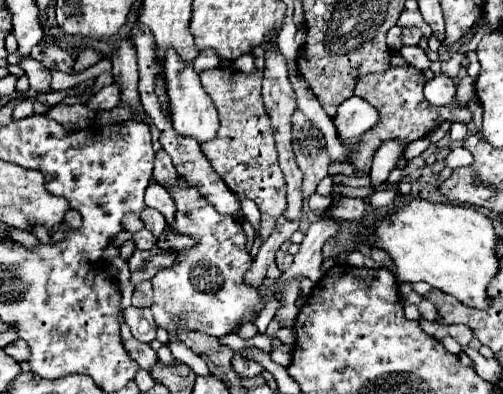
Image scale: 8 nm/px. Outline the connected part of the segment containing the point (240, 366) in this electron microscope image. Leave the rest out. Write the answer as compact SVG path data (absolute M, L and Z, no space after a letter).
M234 353L234 357L232 357L232 369L240 377L256 377L256 375L262 373L262 365L258 365L256 361L250 361L248 357L242 357L240 353Z

